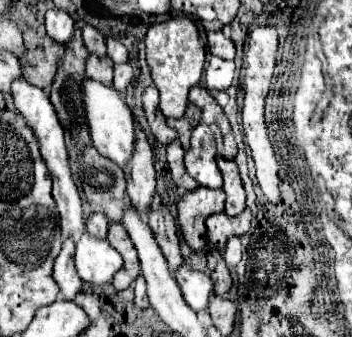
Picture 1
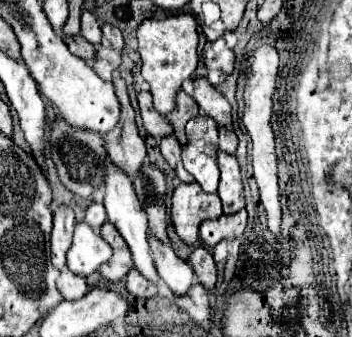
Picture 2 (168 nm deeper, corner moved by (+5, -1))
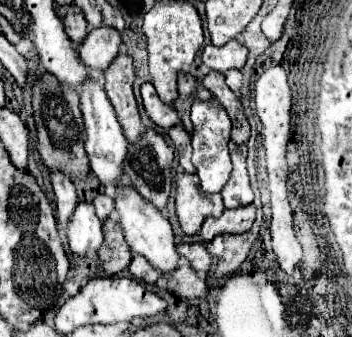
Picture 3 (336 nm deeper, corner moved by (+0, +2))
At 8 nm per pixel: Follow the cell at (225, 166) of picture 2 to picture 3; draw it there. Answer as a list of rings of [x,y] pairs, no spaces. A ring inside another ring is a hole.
[[[230,142],[230,156],[232,156],[232,176],[228,184],[222,188],[224,208],[238,208],[250,204],[254,200],[254,192],[250,188],[250,178],[246,172],[246,144]]]

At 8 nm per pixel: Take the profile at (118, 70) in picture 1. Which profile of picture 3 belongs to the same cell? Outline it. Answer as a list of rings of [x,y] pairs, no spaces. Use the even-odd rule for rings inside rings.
[[[98,26],[86,34],[86,40],[82,40],[82,44],[76,44],[76,52],[88,68],[104,72],[110,66],[110,62],[118,56],[120,42],[122,40],[118,30],[110,26]]]

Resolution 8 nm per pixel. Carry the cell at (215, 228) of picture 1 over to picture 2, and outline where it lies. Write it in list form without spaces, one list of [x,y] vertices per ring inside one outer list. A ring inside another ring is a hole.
[[[241,209],[233,215],[221,215],[217,219],[207,219],[201,223],[201,241],[213,249],[223,239],[235,239],[241,237],[247,227],[247,211]]]

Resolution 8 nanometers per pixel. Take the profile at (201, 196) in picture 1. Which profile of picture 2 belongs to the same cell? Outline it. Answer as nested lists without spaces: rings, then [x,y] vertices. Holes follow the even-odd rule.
[[[181,183],[173,191],[171,221],[177,235],[187,243],[199,241],[199,225],[205,219],[217,219],[221,215],[221,199],[217,193],[205,193],[199,183]]]

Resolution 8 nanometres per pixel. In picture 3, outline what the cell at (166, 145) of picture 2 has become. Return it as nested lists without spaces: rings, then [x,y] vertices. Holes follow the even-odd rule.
[[[176,124],[174,128],[168,130],[168,136],[170,136],[172,144],[174,144],[174,150],[176,150],[176,154],[178,154],[178,162],[180,162],[180,166],[182,166],[188,174],[194,174],[196,168],[194,168],[192,162],[190,162],[190,154],[192,154],[190,134],[184,130],[182,124]]]

